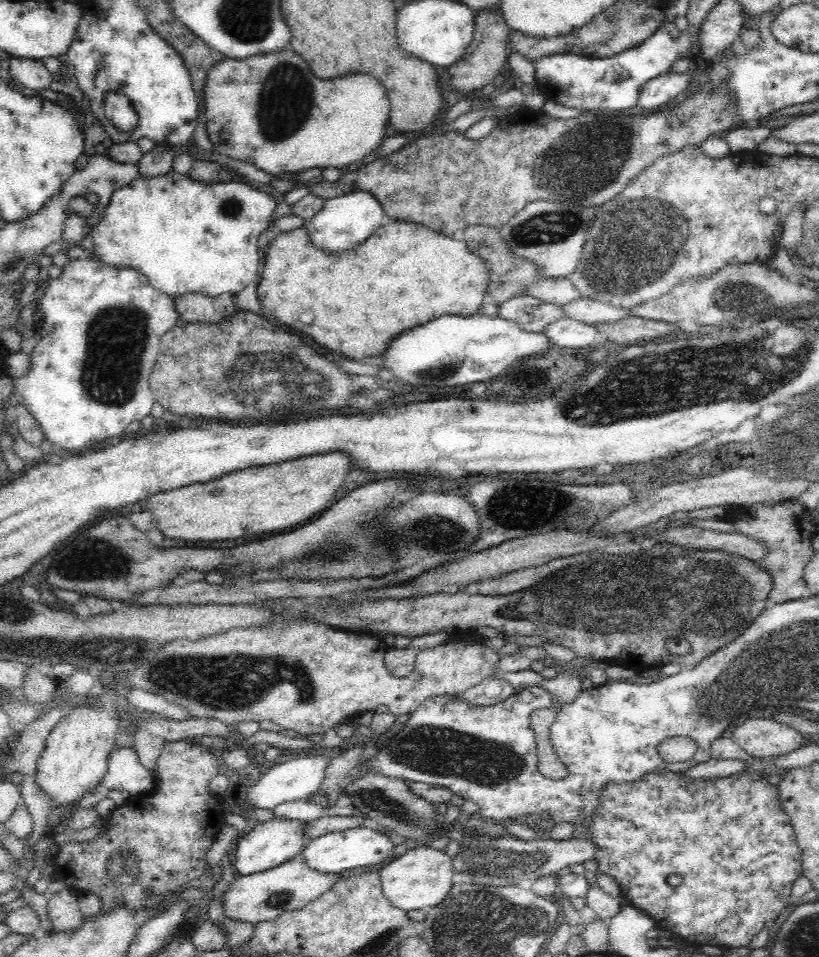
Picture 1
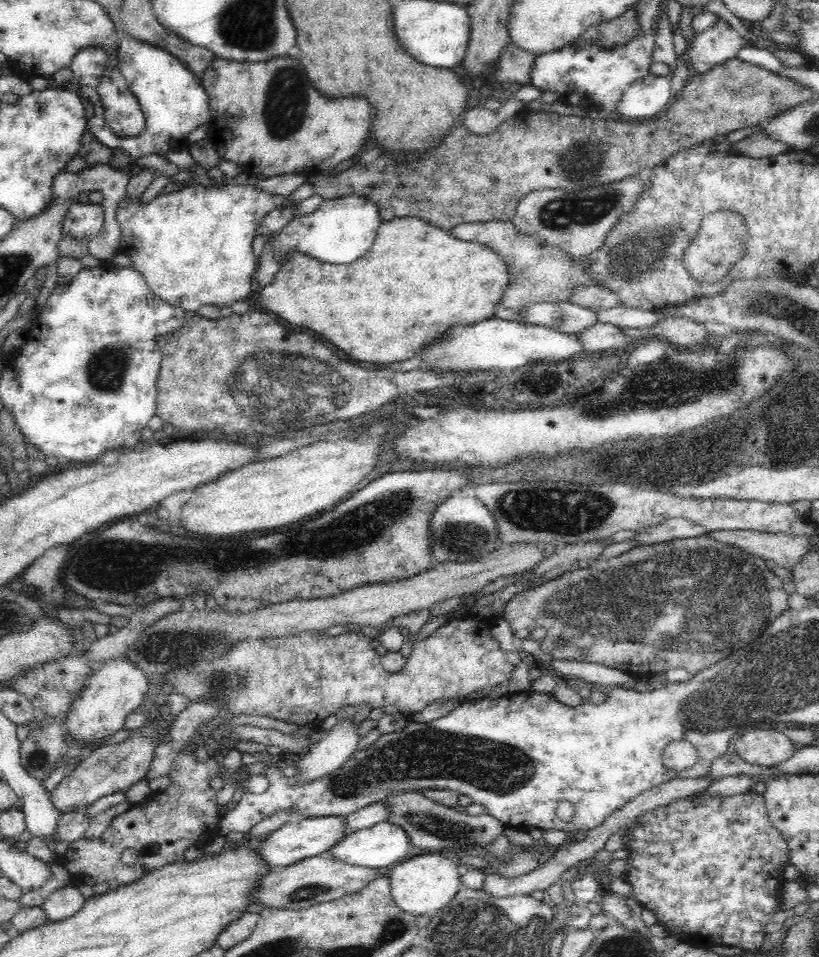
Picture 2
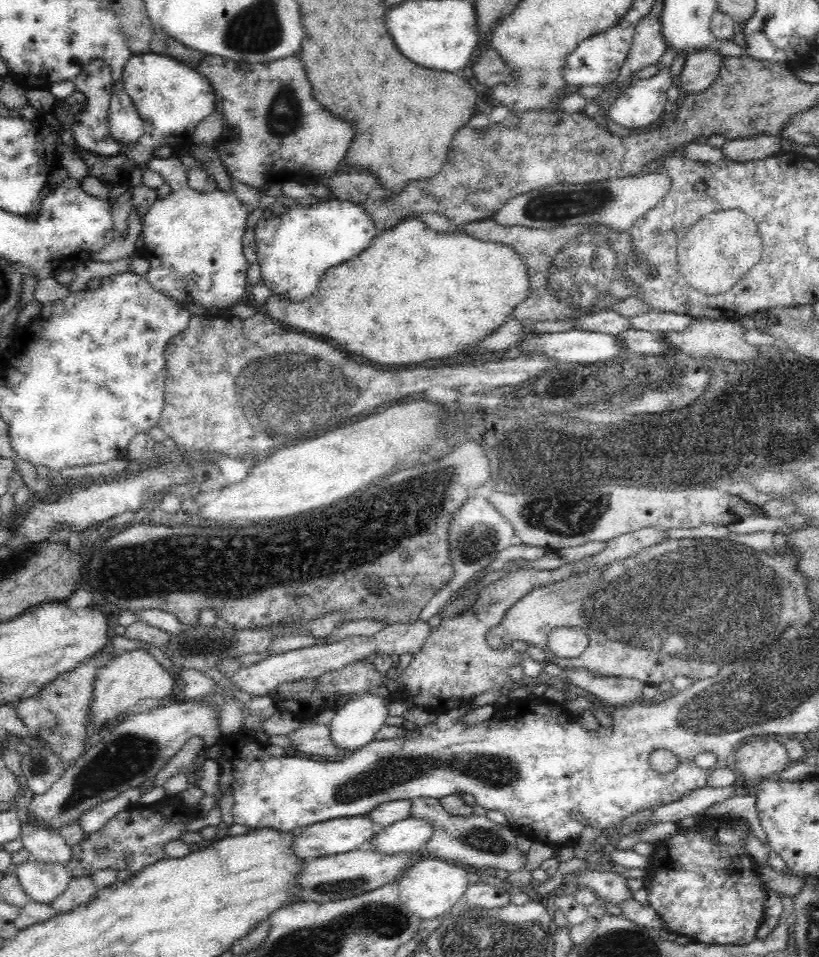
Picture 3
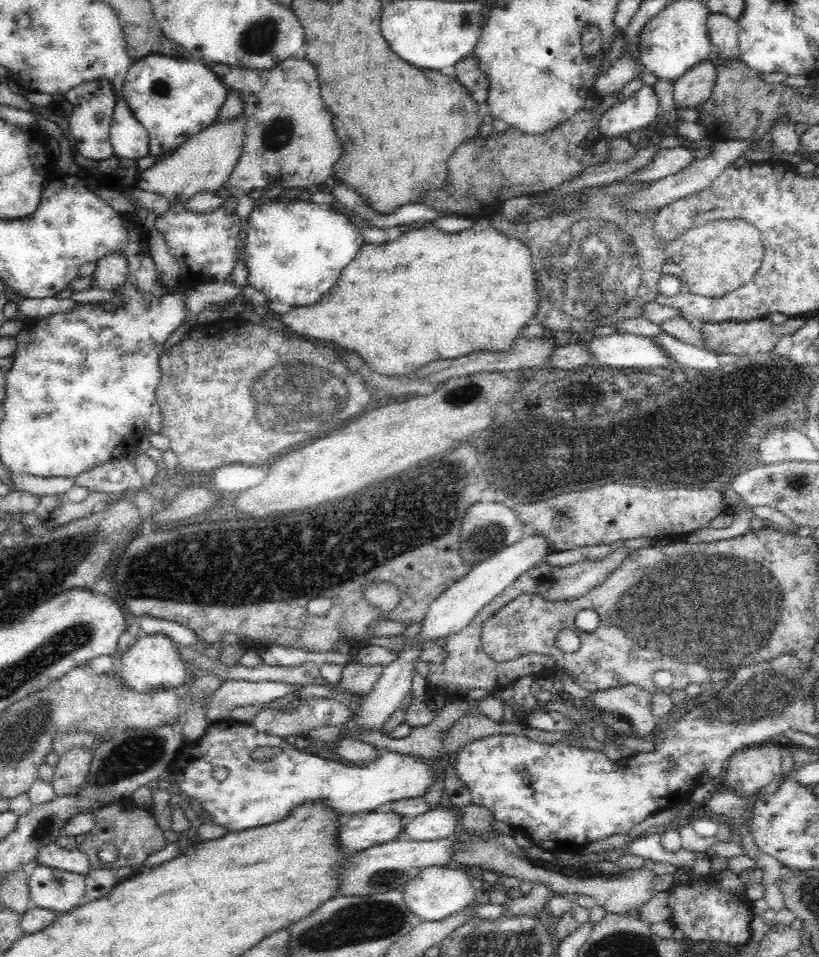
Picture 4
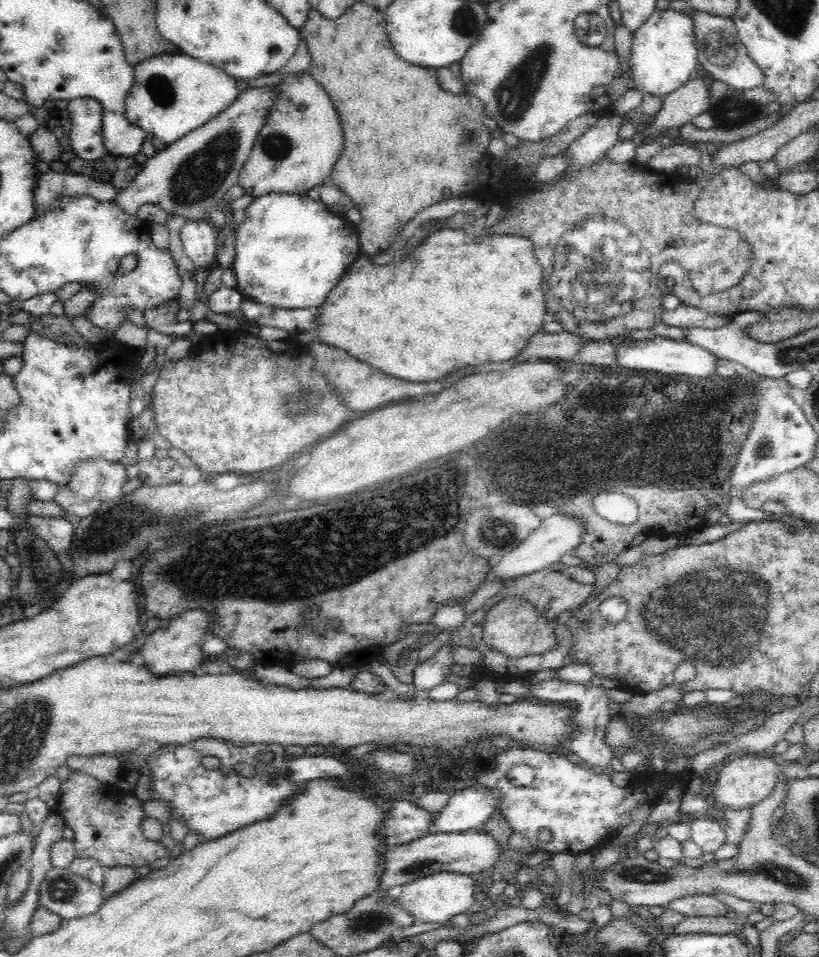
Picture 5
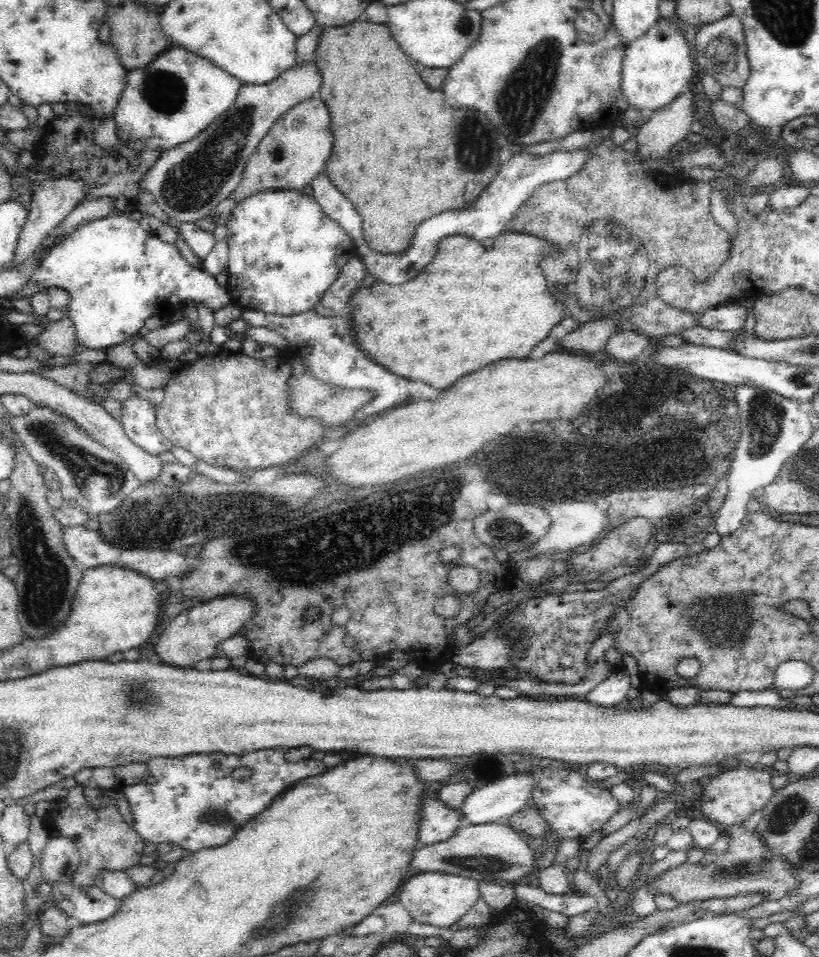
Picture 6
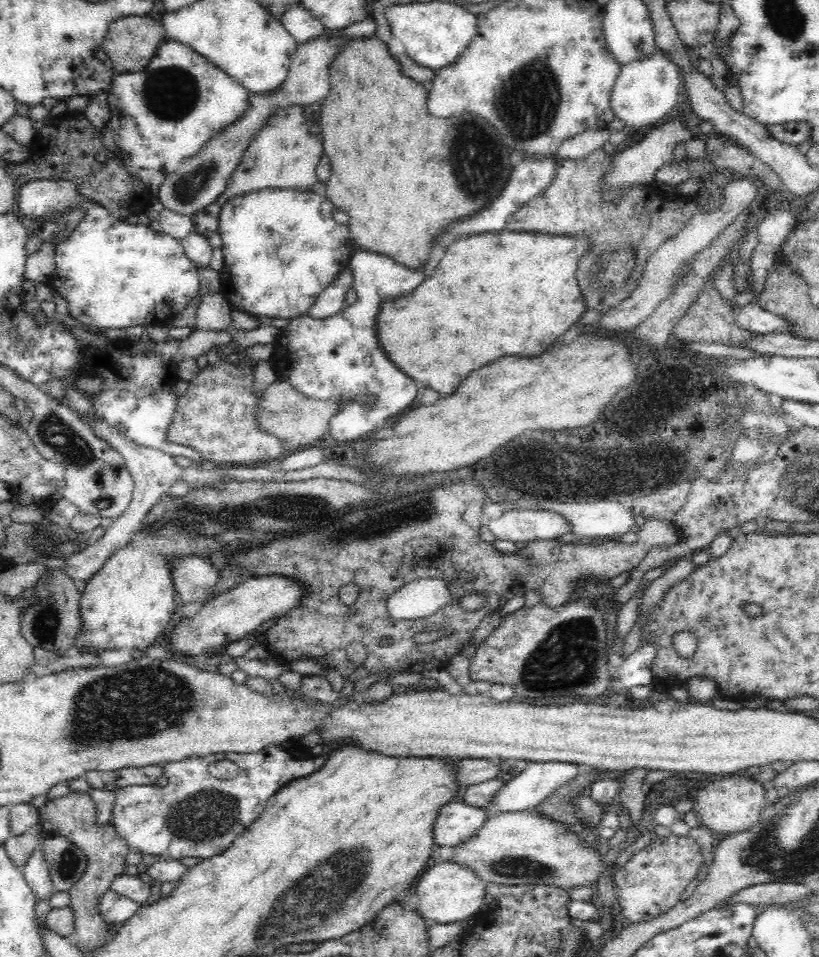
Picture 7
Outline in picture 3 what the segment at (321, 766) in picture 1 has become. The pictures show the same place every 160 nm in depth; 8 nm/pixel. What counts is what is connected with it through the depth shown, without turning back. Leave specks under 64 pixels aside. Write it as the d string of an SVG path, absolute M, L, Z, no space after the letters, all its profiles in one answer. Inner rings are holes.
M365 692L339 709L330 725L330 737L336 747L352 751L367 746L384 728L390 716L389 707L398 695L381 696Z

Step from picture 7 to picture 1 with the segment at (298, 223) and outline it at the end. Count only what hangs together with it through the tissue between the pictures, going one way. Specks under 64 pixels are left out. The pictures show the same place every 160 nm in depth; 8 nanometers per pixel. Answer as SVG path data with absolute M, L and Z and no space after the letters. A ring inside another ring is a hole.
M356 191L336 198L322 201L321 209L301 227L311 239L311 244L318 250L329 254L340 254L362 246L370 236L384 225L385 214L382 205L372 193Z

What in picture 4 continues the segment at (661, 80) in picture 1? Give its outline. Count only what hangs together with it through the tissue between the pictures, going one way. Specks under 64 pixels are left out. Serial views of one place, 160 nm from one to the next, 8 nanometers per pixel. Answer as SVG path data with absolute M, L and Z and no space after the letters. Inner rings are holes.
M644 85L633 98L616 103L597 120L597 140L625 138L632 130L648 126L658 114L658 98L651 86Z

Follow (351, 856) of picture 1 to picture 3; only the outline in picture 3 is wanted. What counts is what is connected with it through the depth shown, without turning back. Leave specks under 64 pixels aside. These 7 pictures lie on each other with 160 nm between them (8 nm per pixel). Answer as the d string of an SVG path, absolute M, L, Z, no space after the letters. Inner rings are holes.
M410 816L381 827L365 847L384 855L420 851L426 846L432 833L433 826L429 820Z

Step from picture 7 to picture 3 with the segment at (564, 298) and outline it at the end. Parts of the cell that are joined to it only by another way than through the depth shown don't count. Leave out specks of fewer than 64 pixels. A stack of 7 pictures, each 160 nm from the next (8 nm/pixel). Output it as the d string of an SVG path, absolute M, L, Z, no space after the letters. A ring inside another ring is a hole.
M408 219L402 221L393 230L386 231L382 236L374 238L368 248L365 248L350 261L344 262L338 266L329 268L320 279L317 289L310 298L306 298L304 302L289 302L280 296L274 296L266 302L266 312L270 318L276 318L292 328L296 328L300 333L317 333L322 336L328 336L333 341L333 346L340 348L346 354L356 353L364 356L366 360L372 360L378 364L399 364L412 366L414 363L430 361L436 359L448 359L463 357L470 353L470 350L478 345L487 336L494 334L495 330L503 325L507 318L514 318L513 310L520 304L526 302L530 298L530 285L528 276L528 267L524 263L524 259L516 253L516 250L510 245L500 242L482 241L476 239L464 230L454 233L438 233L430 230L426 224L416 219Z

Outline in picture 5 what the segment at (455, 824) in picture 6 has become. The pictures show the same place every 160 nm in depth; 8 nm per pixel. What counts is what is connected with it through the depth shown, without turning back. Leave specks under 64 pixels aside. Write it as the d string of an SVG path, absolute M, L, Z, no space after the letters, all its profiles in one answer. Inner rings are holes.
M394 801L379 832L388 846L403 845L430 834L435 818L434 812L420 808L415 801Z

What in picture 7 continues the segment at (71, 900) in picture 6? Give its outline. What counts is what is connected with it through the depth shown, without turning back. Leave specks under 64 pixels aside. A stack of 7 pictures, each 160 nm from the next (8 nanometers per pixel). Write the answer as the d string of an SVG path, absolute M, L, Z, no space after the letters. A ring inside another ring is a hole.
M112 888L106 891L99 900L99 909L102 918L112 926L124 924L141 907L136 901L118 894Z

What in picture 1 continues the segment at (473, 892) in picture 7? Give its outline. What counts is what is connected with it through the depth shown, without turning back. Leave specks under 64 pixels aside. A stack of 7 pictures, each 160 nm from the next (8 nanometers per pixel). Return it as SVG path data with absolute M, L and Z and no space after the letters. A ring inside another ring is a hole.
M432 847L414 848L402 854L384 866L380 871L381 883L385 897L396 908L410 910L427 910L440 904L450 892L452 885L453 861L445 853Z

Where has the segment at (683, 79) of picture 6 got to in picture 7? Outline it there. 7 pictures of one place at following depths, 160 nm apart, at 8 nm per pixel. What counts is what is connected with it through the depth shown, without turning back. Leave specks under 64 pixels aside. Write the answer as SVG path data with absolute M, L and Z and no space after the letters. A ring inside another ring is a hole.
M660 49L650 58L636 59L625 64L619 70L618 78L610 92L609 103L614 118L636 129L660 124L677 106L680 97L680 78L678 67Z

